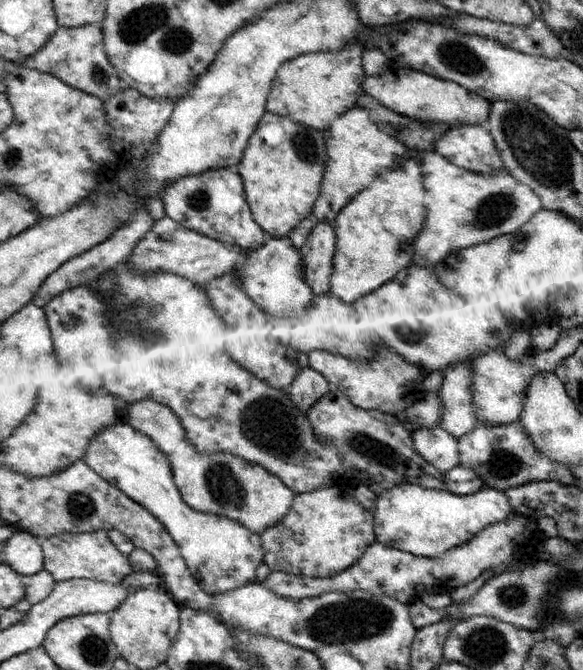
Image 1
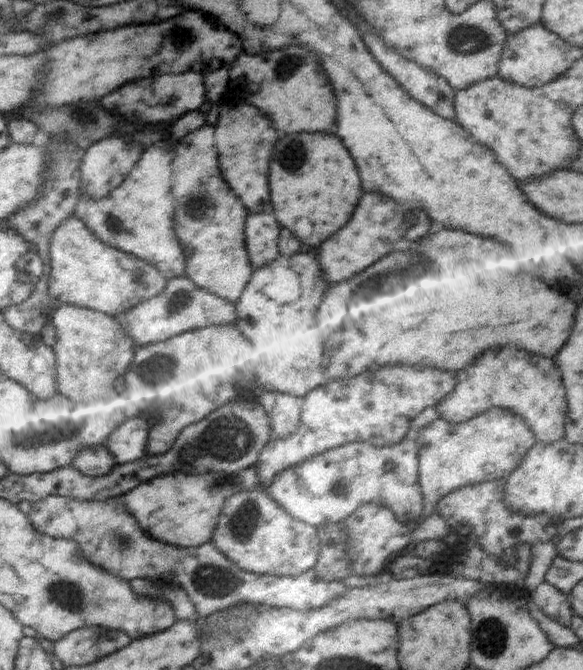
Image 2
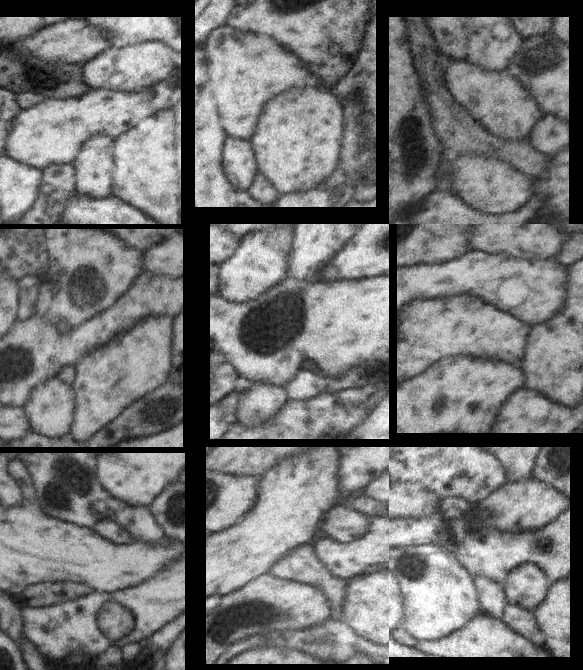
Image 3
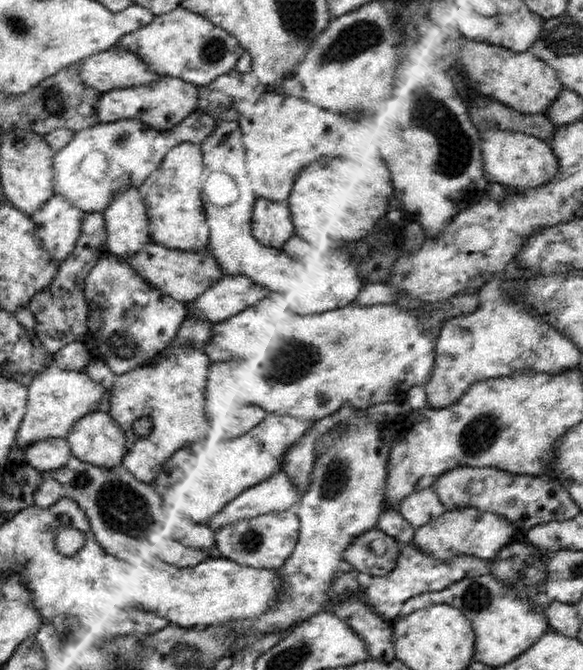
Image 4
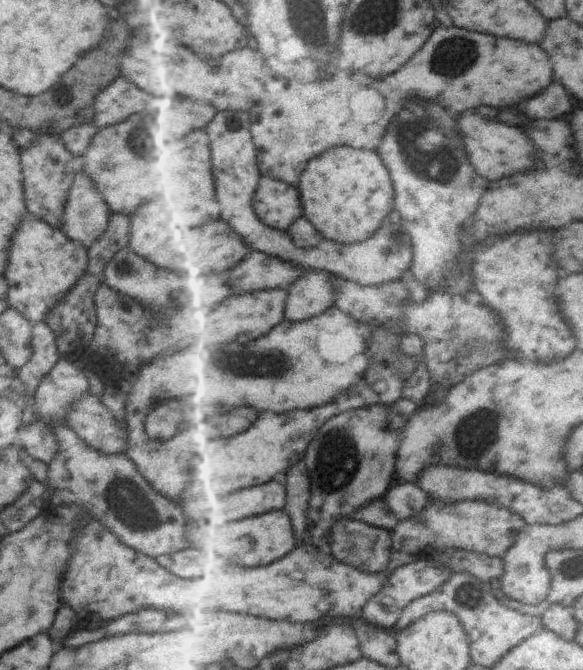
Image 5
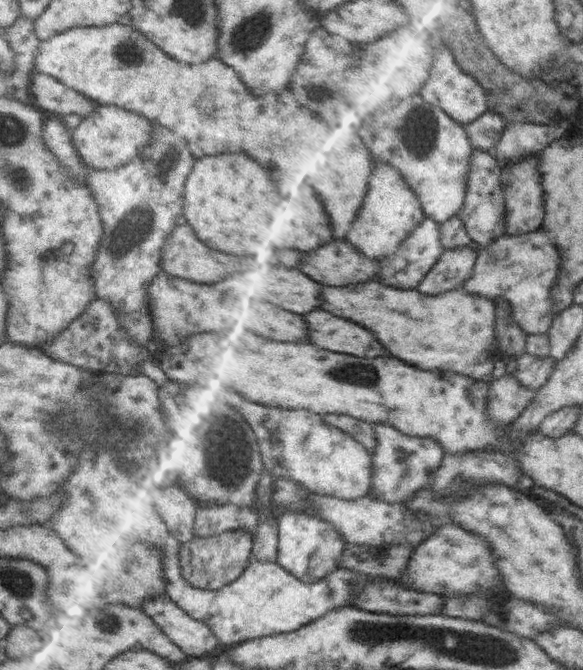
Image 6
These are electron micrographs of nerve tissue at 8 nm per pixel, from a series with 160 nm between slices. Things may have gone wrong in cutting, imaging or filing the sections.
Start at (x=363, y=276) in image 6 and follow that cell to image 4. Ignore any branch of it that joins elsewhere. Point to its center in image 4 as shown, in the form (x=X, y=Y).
(x=183, y=276)

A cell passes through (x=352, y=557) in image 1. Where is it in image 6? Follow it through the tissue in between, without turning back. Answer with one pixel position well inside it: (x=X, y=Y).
(x=310, y=551)

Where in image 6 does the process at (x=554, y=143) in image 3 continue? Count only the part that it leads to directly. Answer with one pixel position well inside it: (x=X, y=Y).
(x=47, y=95)

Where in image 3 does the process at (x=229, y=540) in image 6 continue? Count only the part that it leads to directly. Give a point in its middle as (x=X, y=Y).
(x=344, y=525)

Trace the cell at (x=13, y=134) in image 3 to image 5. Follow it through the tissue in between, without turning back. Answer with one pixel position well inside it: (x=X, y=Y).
(x=127, y=161)

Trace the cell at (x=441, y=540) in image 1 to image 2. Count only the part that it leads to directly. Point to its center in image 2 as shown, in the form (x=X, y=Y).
(x=181, y=511)

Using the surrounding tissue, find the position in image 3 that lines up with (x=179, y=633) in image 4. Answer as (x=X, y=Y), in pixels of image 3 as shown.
(x=116, y=597)

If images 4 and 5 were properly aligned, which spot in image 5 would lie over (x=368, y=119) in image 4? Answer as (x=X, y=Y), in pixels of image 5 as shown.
(x=369, y=101)

